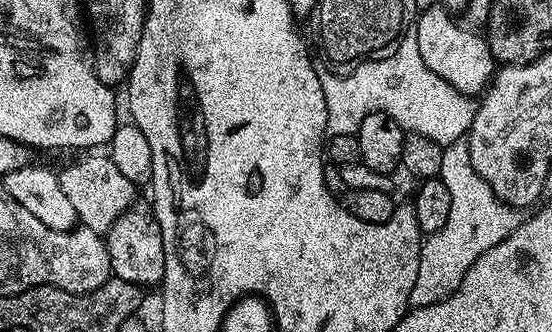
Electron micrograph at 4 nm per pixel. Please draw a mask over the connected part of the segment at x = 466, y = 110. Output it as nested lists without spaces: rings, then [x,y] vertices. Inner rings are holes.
[[[412,29],[402,36],[394,54],[359,63],[350,73],[354,79],[358,79],[358,87],[362,87],[362,79],[366,79],[366,87],[374,91],[374,99],[366,99],[366,103],[370,103],[371,113],[382,111],[392,117],[403,132],[428,137],[443,146],[438,178],[444,181],[452,197],[452,209],[448,212],[448,221],[444,221],[444,226],[422,240],[420,270],[416,273],[416,285],[412,285],[410,307],[442,303],[460,286],[468,269],[472,269],[472,265],[485,251],[507,239],[518,228],[519,212],[499,201],[488,181],[484,181],[484,177],[472,169],[468,149],[459,141],[470,130],[476,110],[475,102],[454,86],[448,85],[439,74],[433,73],[424,64]]]

